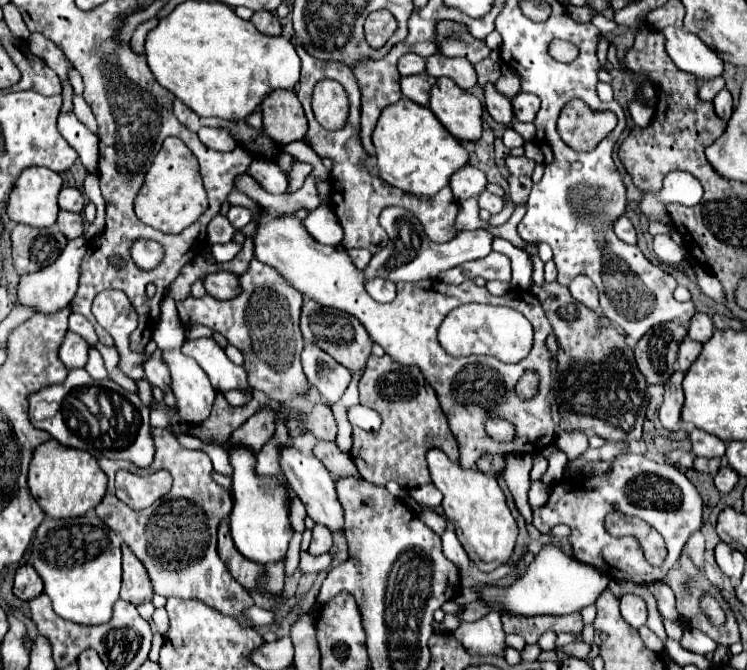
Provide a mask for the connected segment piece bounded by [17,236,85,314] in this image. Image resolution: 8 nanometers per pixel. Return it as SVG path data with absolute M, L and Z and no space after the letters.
M75 238L67 244L67 248L63 250L63 254L47 268L33 272L33 274L25 274L21 276L21 282L17 286L17 304L21 306L29 306L35 312L41 314L55 314L57 310L65 308L75 292L77 292L77 282L79 282L79 264L81 264L81 256L85 254L85 238Z

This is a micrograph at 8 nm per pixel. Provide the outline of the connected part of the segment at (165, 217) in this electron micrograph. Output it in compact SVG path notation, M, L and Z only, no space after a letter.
M165 138L159 154L153 160L153 166L145 176L145 186L137 194L135 214L155 230L177 234L193 224L207 207L207 194L195 156L179 138Z

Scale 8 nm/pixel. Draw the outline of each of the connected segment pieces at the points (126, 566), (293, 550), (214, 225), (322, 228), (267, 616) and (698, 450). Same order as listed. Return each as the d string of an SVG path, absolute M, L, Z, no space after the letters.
M121 546L123 552L123 588L121 598L131 604L143 604L153 598L153 586L149 582L149 574L141 560L129 550L129 546Z
M295 532L289 544L289 552L285 556L285 576L293 576L293 572L299 566L299 544L301 544L301 532Z
M215 216L207 226L207 240L211 244L231 242L233 234L235 234L235 228L229 224L229 220L225 216Z
M321 206L317 210L313 210L305 220L303 220L305 228L309 230L309 234L321 242L321 244L329 244L329 246L339 246L343 242L343 230L341 224L337 222L337 216L333 214L331 206Z
M256 605L246 610L244 615L246 618L253 620L256 626L271 625L275 622L275 615L273 612L266 611Z
M693 430L689 434L693 454L703 456L703 458L723 458L725 454L725 442L721 442L717 436L711 436L701 430Z

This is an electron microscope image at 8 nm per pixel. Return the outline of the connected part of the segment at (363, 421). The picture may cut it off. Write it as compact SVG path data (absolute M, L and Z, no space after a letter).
M353 406L353 408L349 408L347 418L349 418L349 422L353 426L359 426L359 428L371 430L371 432L375 432L377 426L381 426L381 420L379 420L377 412L373 412L373 410L365 408L365 406Z

